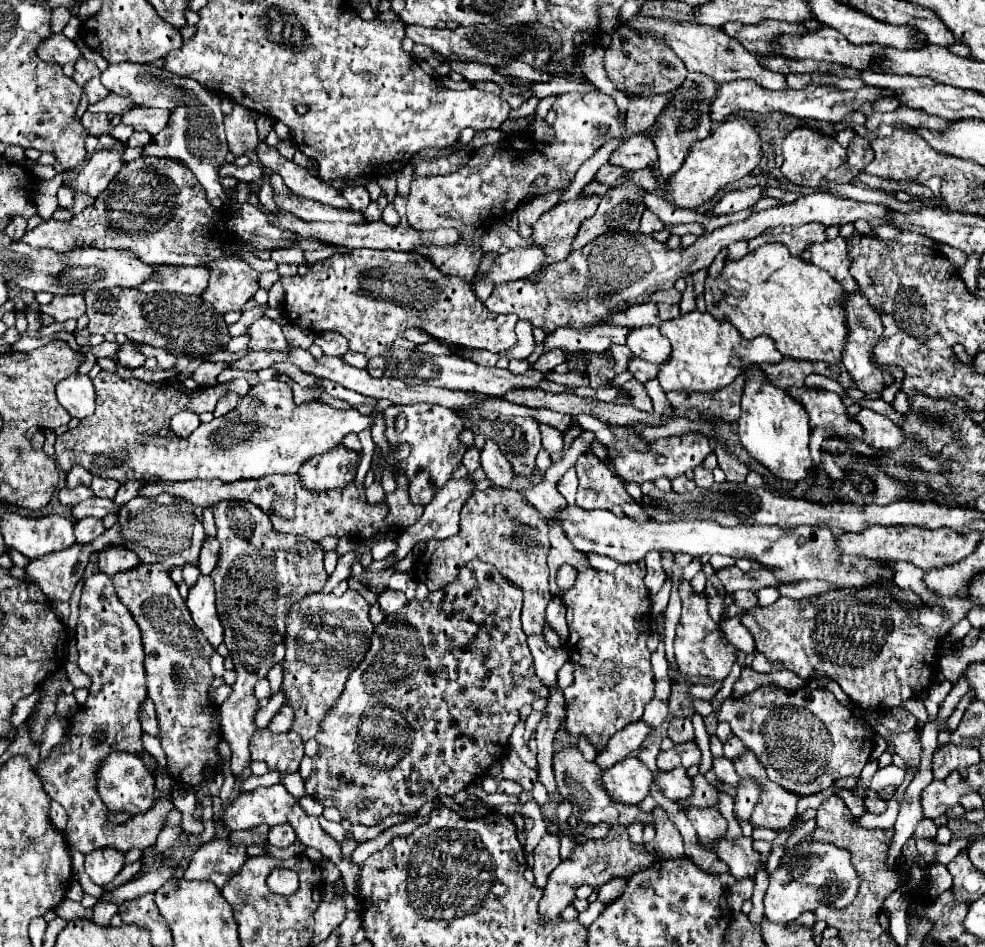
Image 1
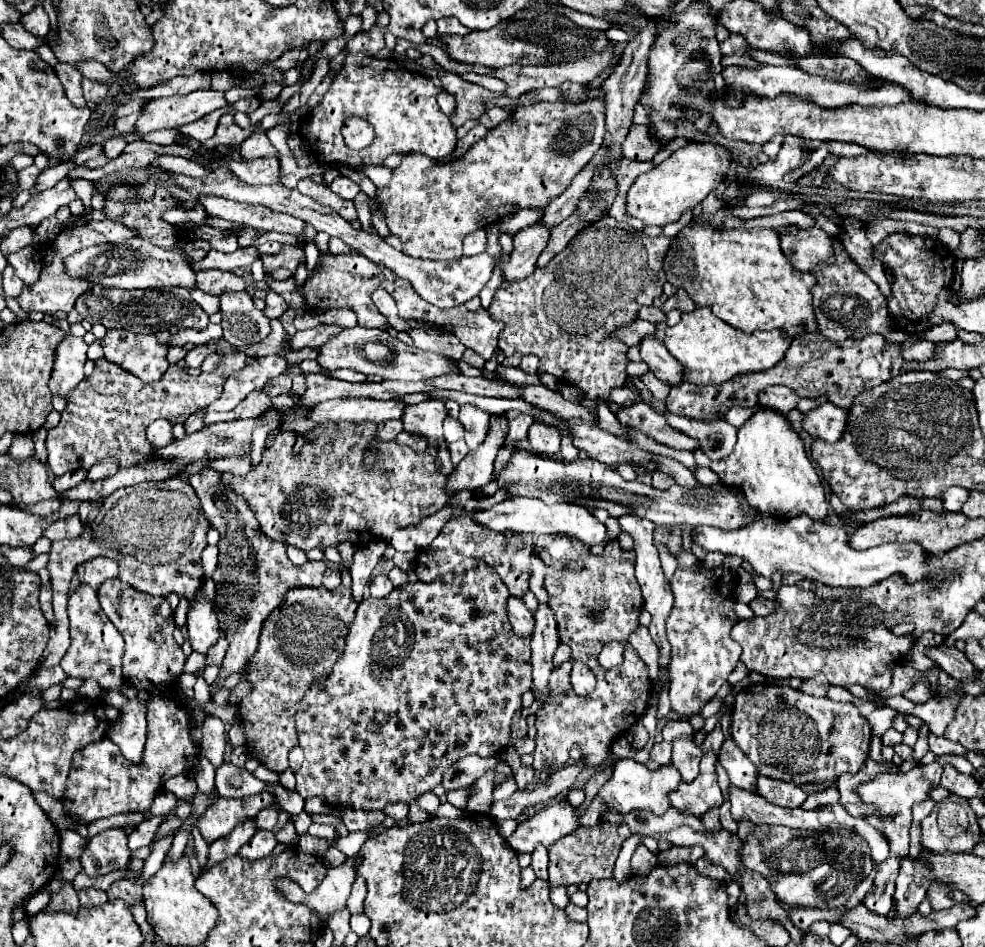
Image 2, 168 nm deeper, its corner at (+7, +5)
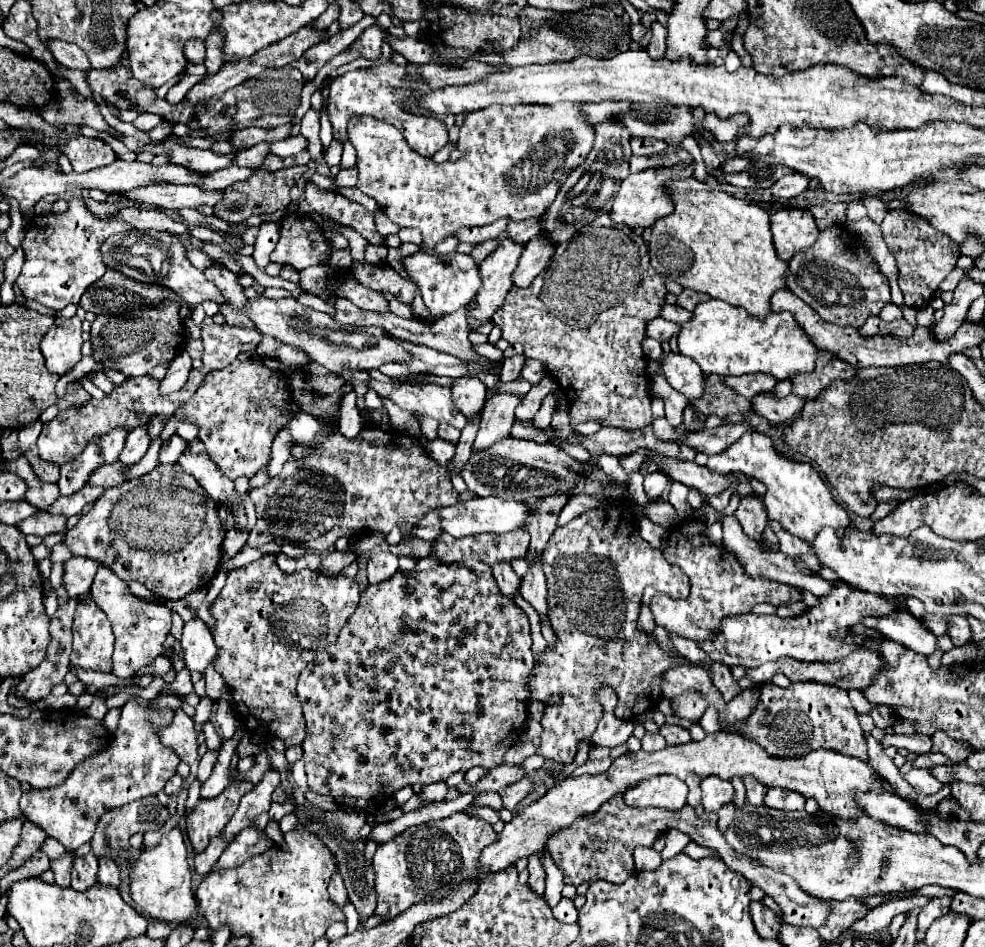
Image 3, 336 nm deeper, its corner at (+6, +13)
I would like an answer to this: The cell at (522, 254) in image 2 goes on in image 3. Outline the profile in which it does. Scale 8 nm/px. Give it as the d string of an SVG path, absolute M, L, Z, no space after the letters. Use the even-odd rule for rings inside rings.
M507 240L479 264L481 288L477 290L475 306L467 306L469 330L477 330L481 324L487 324L493 312L505 302L505 296L511 290L511 274L521 252L521 246Z

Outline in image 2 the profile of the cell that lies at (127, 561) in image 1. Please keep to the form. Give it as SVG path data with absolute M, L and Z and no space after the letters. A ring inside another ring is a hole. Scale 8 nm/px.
M92 558L78 566L78 578L84 584L90 584L94 590L100 588L100 584L108 578L118 576L118 562L112 558Z

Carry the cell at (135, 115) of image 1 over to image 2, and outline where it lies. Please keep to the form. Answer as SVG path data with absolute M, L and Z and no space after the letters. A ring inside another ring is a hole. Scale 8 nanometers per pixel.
M196 90L188 96L154 98L140 108L134 132L144 136L162 128L180 128L188 122L200 120L212 110L224 108L226 104L228 102L224 98L224 92L216 90Z

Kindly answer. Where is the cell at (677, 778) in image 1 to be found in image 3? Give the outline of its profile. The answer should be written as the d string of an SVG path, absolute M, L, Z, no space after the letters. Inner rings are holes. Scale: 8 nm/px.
M703 778L701 790L703 790L701 806L703 806L703 810L711 810L711 812L721 810L725 804L733 802L733 796L735 796L731 782L721 780L721 778Z

